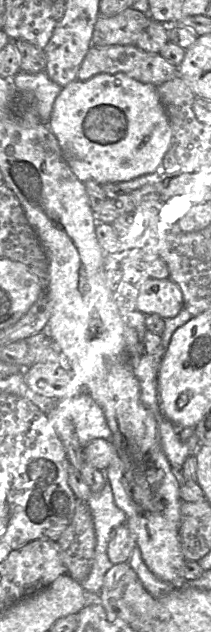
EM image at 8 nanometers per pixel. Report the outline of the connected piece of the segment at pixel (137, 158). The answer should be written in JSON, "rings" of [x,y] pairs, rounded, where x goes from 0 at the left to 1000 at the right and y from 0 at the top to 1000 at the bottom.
{"rings":[[[474,117],[412,128],[355,127],[303,138],[261,160],[227,201],[370,283],[493,294],[777,277],[829,218],[825,198],[758,144],[635,123],[521,117]]]}

